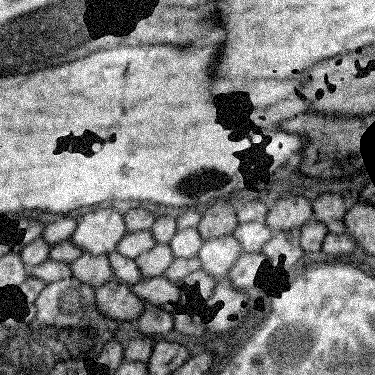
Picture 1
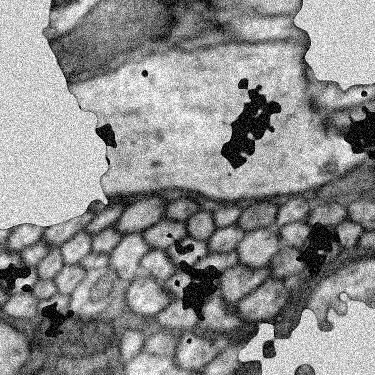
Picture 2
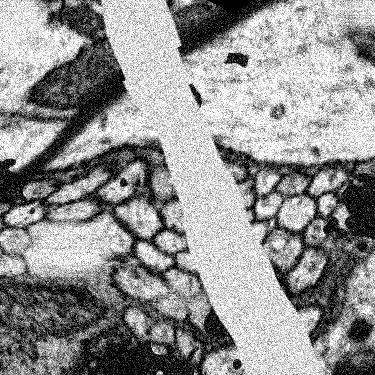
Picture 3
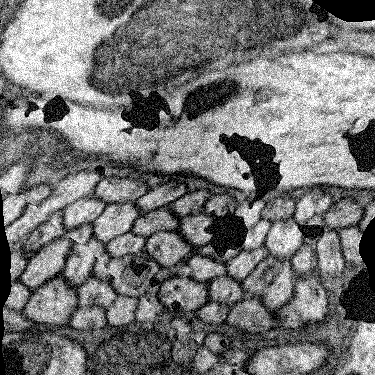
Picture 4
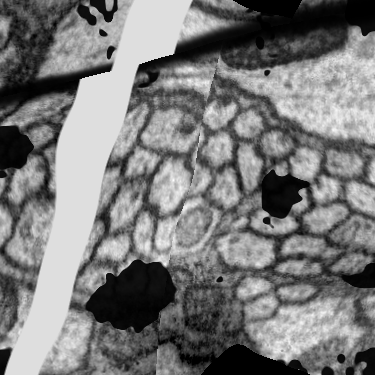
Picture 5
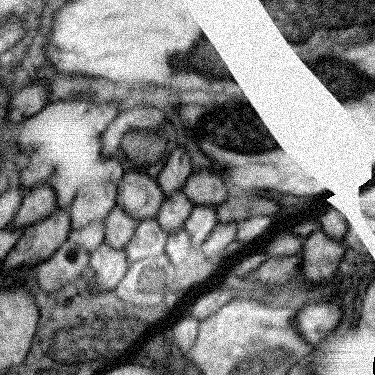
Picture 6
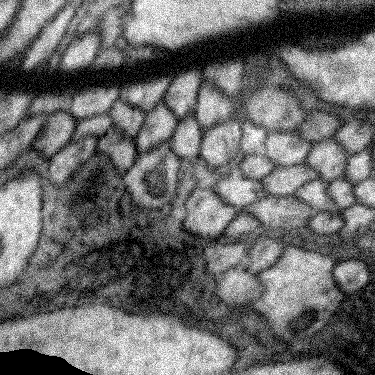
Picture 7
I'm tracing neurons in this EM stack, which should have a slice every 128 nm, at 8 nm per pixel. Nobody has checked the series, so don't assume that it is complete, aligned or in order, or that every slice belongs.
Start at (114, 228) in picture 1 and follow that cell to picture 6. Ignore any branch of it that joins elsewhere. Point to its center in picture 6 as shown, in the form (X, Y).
(209, 188)

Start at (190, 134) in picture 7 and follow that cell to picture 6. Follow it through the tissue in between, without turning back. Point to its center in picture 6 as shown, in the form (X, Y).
(179, 246)

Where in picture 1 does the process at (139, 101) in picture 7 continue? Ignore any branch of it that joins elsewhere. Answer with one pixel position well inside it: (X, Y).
(34, 255)

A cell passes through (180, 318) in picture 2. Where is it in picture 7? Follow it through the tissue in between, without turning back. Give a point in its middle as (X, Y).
(245, 224)

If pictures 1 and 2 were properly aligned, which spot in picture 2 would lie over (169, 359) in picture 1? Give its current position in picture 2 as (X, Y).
(181, 363)

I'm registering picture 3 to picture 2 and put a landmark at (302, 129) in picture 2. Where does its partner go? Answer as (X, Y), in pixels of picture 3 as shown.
(320, 98)

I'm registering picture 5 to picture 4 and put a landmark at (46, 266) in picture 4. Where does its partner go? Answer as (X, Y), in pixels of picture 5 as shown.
(15, 204)

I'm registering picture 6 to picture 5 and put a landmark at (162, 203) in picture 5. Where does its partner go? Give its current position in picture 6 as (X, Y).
(117, 232)

